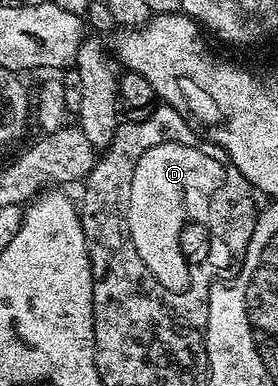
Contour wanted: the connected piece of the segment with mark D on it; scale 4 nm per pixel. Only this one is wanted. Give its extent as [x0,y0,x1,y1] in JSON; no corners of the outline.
[129,143,219,294]

